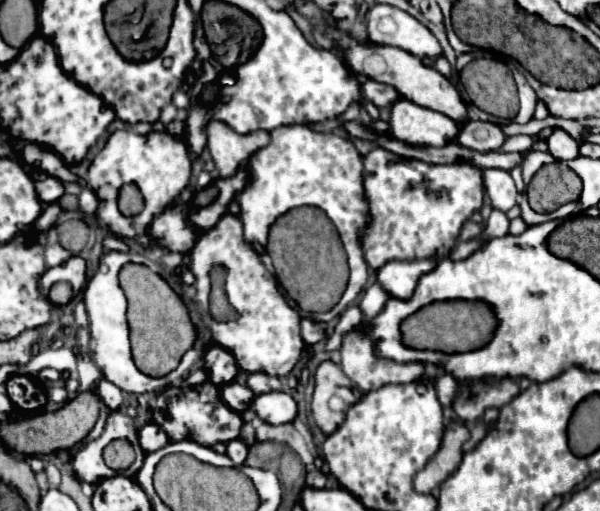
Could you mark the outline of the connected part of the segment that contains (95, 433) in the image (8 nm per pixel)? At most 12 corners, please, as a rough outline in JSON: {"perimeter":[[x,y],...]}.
{"perimeter":[[106,406],[100,410],[94,428],[84,439],[84,443],[98,438],[104,431],[109,410]]}

